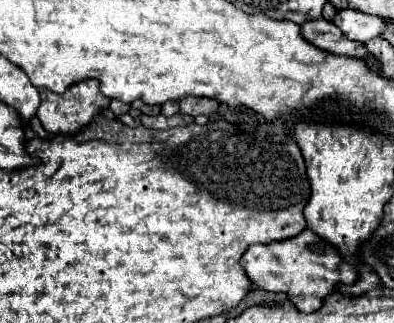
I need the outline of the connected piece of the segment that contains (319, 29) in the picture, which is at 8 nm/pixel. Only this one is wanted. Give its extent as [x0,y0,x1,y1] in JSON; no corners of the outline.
[301,19,369,57]

